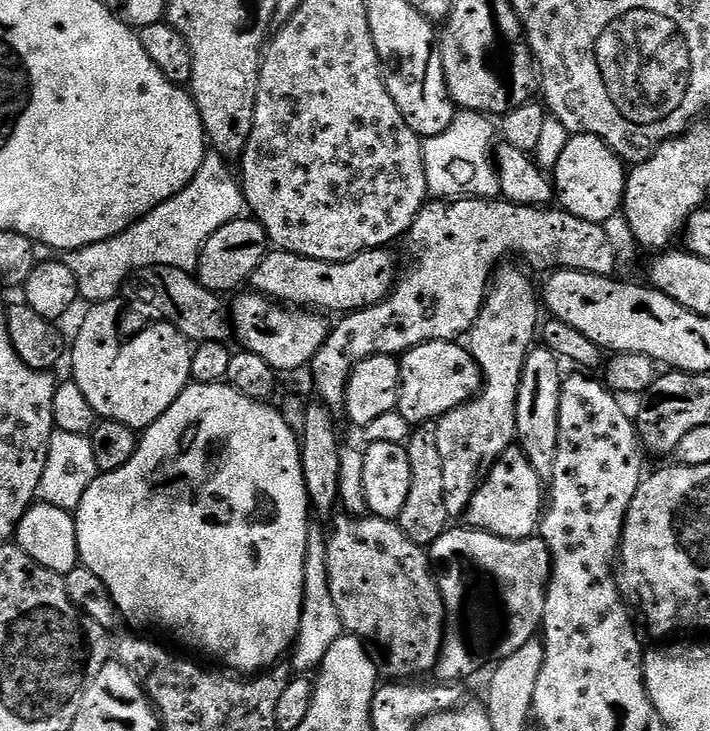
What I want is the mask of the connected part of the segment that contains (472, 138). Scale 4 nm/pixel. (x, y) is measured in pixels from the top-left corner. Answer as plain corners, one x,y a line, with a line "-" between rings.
460,110
450,126
442,130
442,134
429,136
423,141
428,191
433,197
454,200
500,196
500,183
494,163
492,124
488,120
491,119
487,115

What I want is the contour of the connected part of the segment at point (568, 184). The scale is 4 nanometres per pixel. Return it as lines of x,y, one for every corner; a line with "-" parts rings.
576,134
569,139
568,145
562,150
554,169
554,192
558,197
559,207
578,218
586,218
586,222
595,224
608,222
608,219
618,212
618,180
616,184
614,177
604,173
604,156
606,157
606,149
598,137

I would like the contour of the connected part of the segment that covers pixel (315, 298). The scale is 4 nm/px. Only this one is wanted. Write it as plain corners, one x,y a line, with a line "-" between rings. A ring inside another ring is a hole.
387,247
372,248
349,260
331,264
325,260
306,260
293,252
269,251
268,256
254,270
250,284
255,291
277,304
297,310
319,310
321,313
347,314
358,312
382,302
398,279
398,264

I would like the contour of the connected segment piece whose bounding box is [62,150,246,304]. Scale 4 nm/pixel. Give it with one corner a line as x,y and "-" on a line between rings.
205,151
204,161
198,174
194,174
190,186
174,194
174,198
150,210
150,214
146,214
137,224
132,224
122,234
114,238
106,238
106,242
94,242
90,246
67,253
62,261
77,280
79,299
88,300
87,302
92,304
101,304
104,300
116,300
119,292
121,295
126,281
135,277
143,268
150,266
174,266
183,272
195,273
200,261
200,251
205,242
222,226
226,226
226,222
239,220
246,212
241,181
234,175
233,169
232,172
228,169
228,164
229,161
217,152

